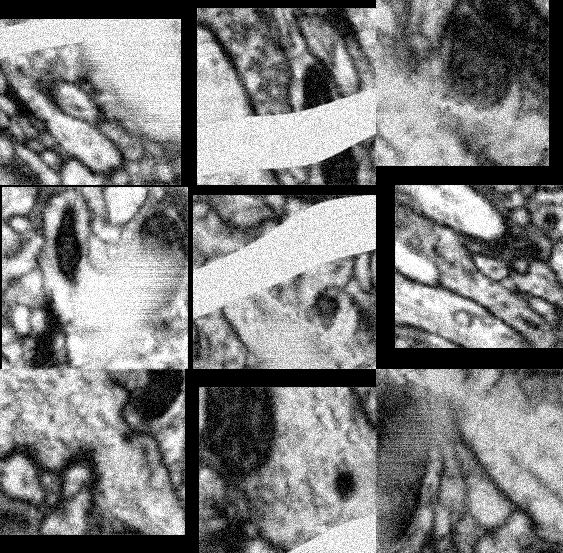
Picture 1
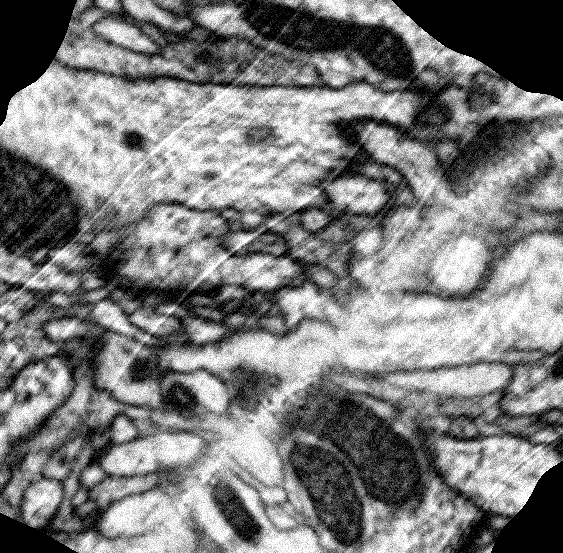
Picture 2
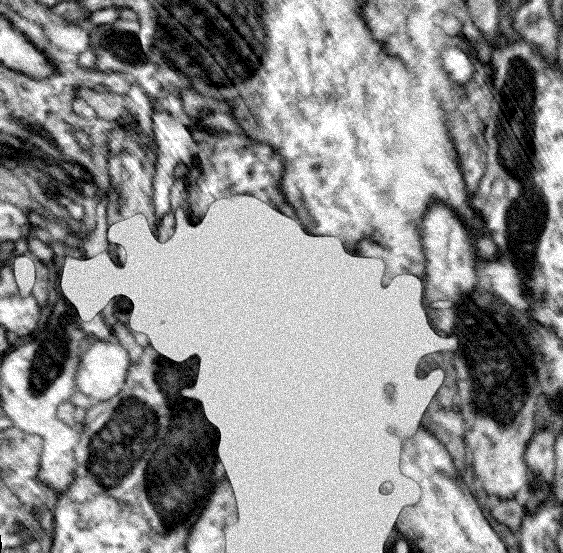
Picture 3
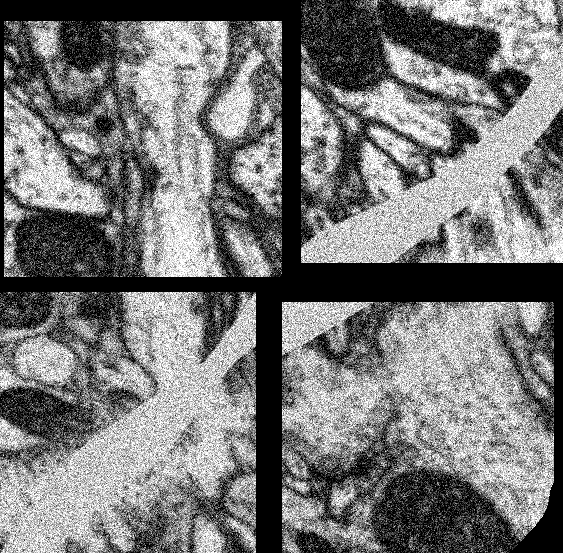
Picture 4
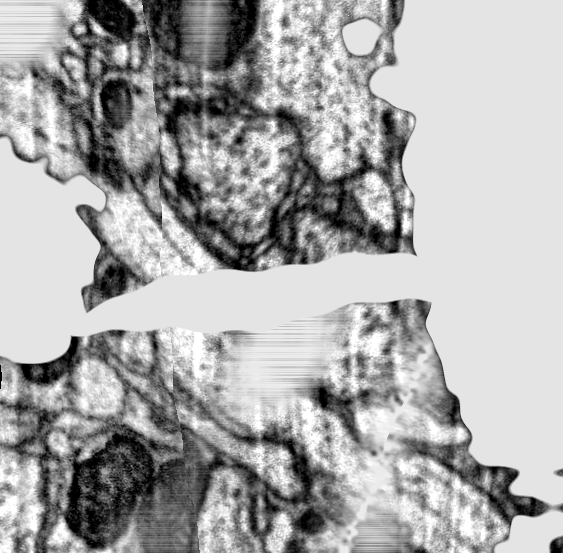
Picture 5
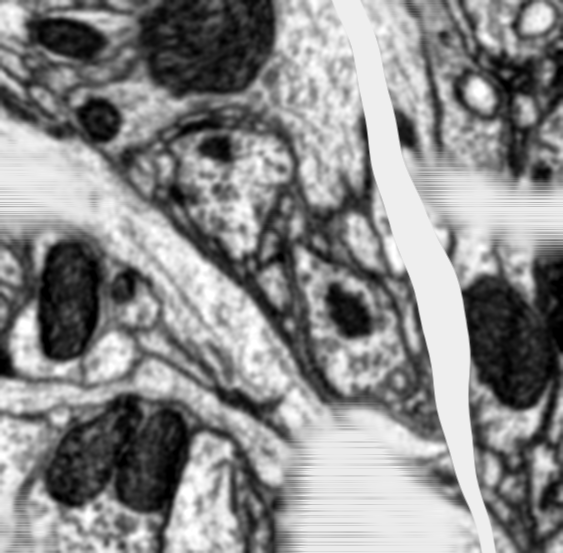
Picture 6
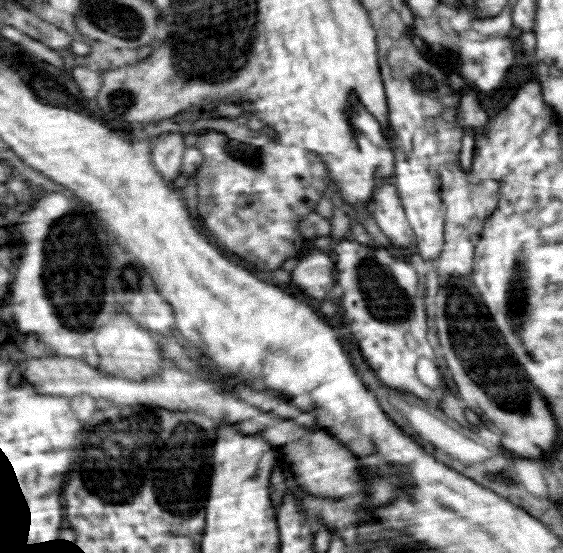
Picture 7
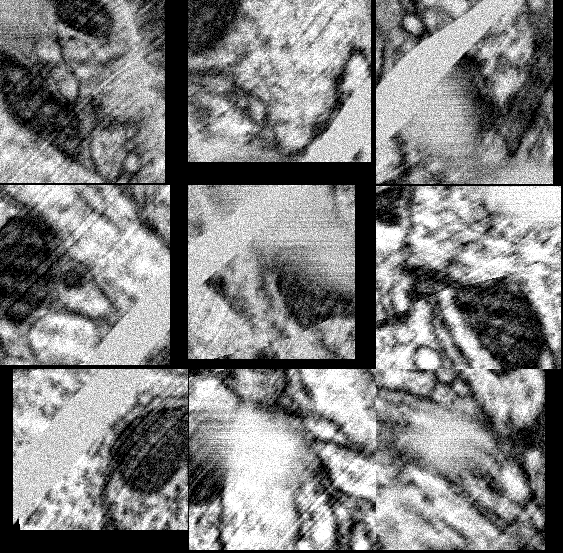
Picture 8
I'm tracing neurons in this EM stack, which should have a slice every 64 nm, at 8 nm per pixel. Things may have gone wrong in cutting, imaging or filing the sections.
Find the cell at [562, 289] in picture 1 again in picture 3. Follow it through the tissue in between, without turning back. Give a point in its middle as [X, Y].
[109, 107]

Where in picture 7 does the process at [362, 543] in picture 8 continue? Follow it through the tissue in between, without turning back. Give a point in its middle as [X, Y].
[337, 548]

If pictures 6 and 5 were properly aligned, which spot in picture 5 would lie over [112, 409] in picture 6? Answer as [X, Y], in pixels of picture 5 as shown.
[115, 449]

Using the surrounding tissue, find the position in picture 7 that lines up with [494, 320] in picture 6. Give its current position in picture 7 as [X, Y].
[464, 329]

